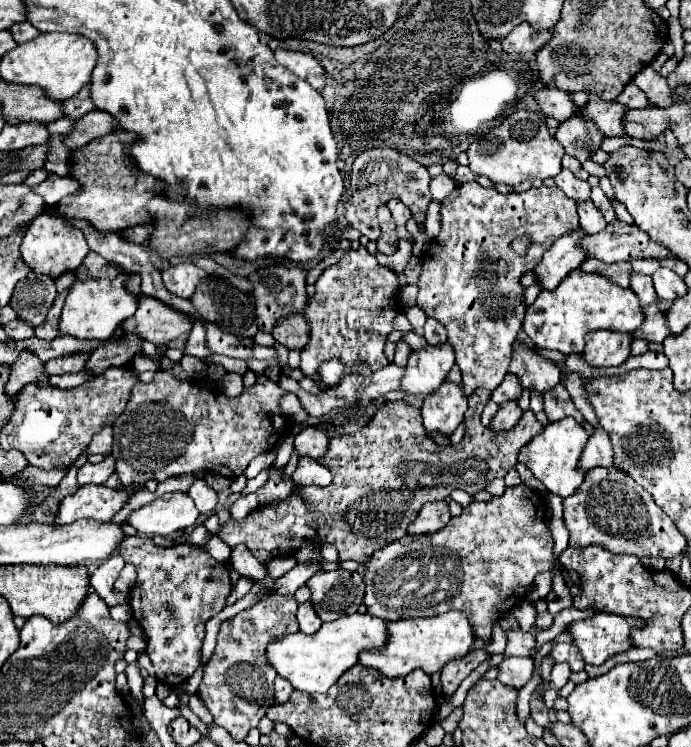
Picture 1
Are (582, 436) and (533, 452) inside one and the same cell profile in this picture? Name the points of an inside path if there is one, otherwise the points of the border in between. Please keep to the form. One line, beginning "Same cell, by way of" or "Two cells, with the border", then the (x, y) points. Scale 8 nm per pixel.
Same cell, by way of (547, 444)

